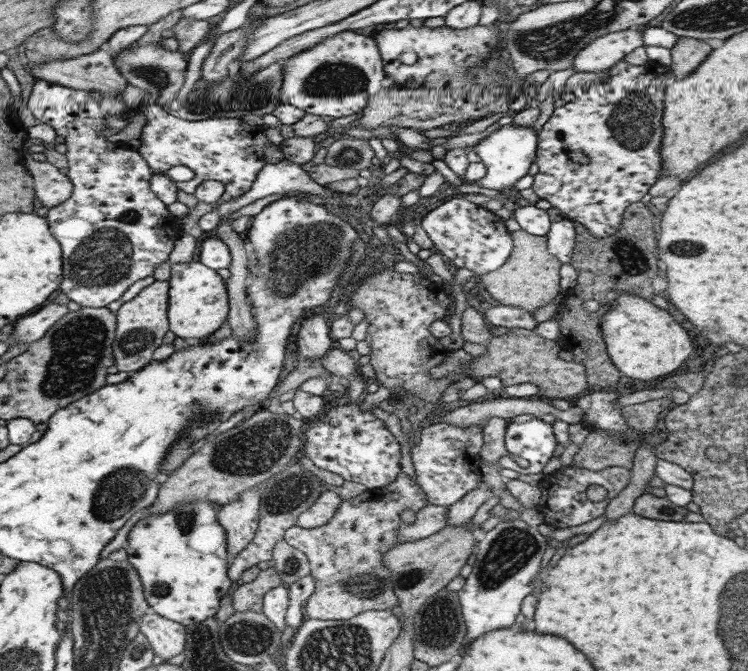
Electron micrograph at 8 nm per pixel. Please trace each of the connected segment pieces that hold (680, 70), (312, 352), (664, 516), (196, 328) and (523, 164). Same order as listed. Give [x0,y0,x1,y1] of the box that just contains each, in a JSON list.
[[669,36,711,79],[297,313,335,359],[632,493,688,522],[166,262,229,342],[465,125,537,190]]

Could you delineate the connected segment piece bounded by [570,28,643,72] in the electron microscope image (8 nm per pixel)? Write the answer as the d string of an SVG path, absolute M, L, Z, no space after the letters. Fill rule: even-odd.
M641 28L610 32L591 40L577 51L571 61L570 69L573 72L607 70L637 46L643 46Z

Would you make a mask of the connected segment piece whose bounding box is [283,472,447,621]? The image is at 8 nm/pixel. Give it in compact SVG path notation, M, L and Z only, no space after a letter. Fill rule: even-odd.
M399 472L393 483L379 489L367 489L361 495L342 501L329 521L320 527L301 528L290 526L284 530L283 540L289 546L305 553L309 561L310 574L315 577L315 586L309 598L304 602L307 618L315 620L347 620L368 610L387 610L394 604L397 606L397 596L393 594L389 572L383 566L383 555L395 544L415 542L439 532L447 522L447 507L428 504L424 492L413 484L410 476ZM403 509L415 512L413 522L407 524L399 520Z

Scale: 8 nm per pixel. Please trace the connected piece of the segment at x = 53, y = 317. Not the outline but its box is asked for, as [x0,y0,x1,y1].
[9,302,69,343]

